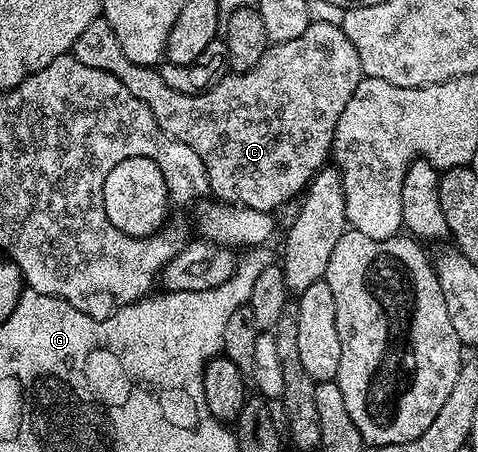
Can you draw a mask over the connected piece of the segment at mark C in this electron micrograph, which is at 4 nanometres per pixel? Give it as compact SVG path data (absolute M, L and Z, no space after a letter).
M98 18L95 22L88 24L83 30L83 34L79 34L79 38L75 38L75 46L71 55L79 62L83 62L83 66L95 66L95 70L103 70L107 74L119 78L119 82L123 82L123 86L127 86L127 90L131 90L131 94L135 94L135 98L143 101L151 110L151 114L155 114L155 122L159 122L162 132L166 132L172 140L183 142L183 146L191 146L191 150L195 150L195 154L199 154L199 158L203 158L203 166L207 170L209 179L210 193L218 201L272 214L277 212L276 208L283 207L292 196L300 197L314 174L326 167L333 151L335 126L339 122L339 114L343 114L343 106L347 106L347 102L351 102L351 94L355 94L355 86L359 86L359 82L363 78L359 54L355 50L355 46L351 46L351 38L347 38L347 34L339 24L328 24L318 20L310 22L307 30L303 30L303 34L299 34L299 38L295 38L291 42L270 44L265 49L263 58L259 58L259 62L255 62L255 66L251 66L251 70L222 75L217 83L199 94L179 94L179 90L171 90L171 86L167 86L167 82L163 82L161 73L156 67L131 62L131 58L127 58L127 54L123 54L123 46L119 46L119 38L115 38L115 30L111 30L111 26L104 18Z

